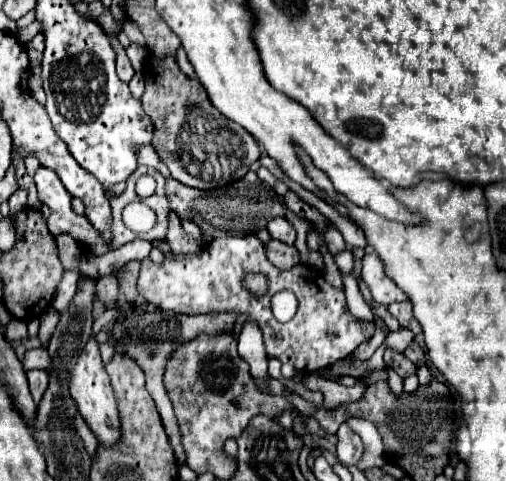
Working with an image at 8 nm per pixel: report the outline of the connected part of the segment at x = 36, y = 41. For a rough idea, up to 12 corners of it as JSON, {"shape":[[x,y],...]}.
{"shape":[[42,34],[26,44],[32,66],[40,64],[44,50]]}

